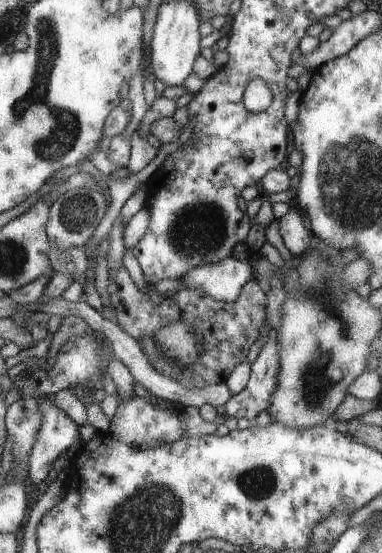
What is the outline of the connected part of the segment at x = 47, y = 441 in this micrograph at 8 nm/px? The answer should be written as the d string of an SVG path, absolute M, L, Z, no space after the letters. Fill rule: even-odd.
M48 395L41 396L39 402L45 420L31 454L30 471L30 478L37 486L48 480L55 462L65 452L70 453L70 448L75 442L83 439L82 426L79 426L65 410L57 407Z

